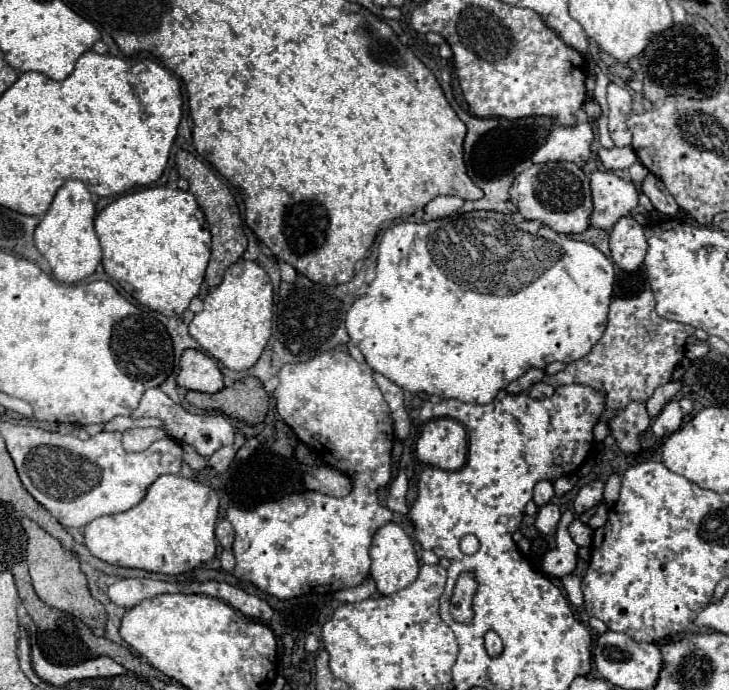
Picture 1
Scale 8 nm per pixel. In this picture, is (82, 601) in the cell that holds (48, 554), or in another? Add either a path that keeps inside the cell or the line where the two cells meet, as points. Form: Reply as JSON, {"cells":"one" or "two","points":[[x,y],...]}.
{"cells":"one","points":[[64,577]]}

